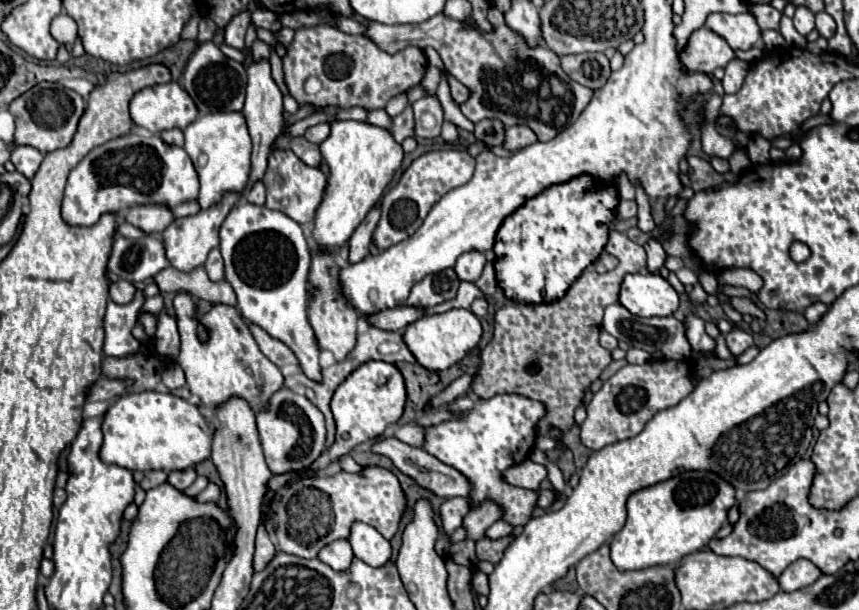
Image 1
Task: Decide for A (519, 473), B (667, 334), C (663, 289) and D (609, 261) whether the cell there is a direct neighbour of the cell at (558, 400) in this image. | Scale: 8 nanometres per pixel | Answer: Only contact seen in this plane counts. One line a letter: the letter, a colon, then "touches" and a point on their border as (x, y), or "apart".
A: apart
B: touches (604, 311)
C: touches (623, 280)
D: touches (609, 270)

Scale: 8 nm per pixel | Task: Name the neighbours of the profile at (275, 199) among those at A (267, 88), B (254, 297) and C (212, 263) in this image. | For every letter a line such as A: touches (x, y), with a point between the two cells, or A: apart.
A: touches (266, 164)
B: touches (286, 214)
C: apart

